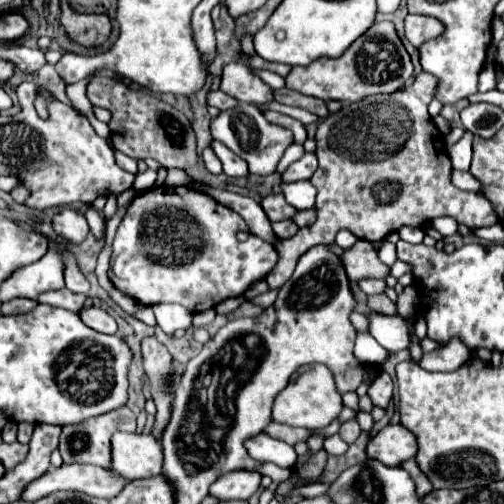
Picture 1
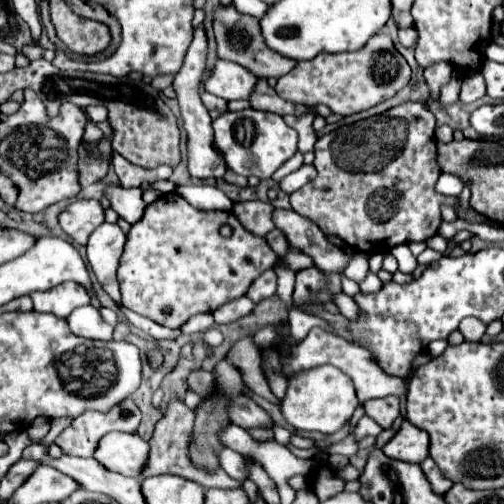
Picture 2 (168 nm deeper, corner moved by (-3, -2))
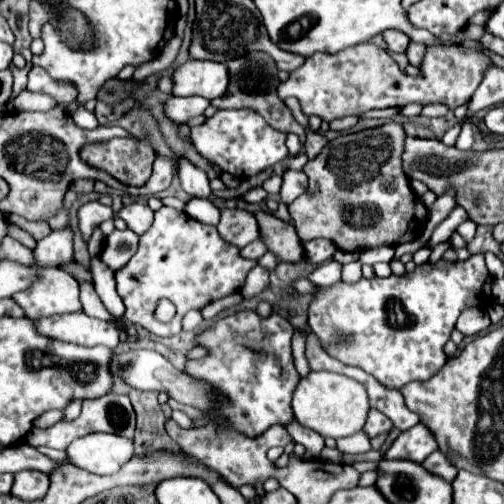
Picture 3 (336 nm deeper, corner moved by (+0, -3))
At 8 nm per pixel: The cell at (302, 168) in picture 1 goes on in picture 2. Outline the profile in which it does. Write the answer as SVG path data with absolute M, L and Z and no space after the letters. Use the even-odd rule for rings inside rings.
M303 165L303 167L301 167L301 169L297 169L295 173L287 175L279 185L281 185L281 189L283 189L287 195L291 195L293 191L301 189L305 183L313 181L313 179L315 179L315 175L317 175L317 171L315 171L315 167L313 167L313 165Z

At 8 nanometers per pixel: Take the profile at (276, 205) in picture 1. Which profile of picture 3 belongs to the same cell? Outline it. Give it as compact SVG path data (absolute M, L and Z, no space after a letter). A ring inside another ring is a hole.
M224 208L218 224L218 232L226 242L238 248L244 248L246 244L254 242L260 236L260 228L256 224L254 212L244 208Z

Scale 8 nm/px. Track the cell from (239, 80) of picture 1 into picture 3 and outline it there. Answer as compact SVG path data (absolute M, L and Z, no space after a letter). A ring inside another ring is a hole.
M188 60L174 72L174 96L204 96L208 100L224 96L228 88L228 68L222 62Z

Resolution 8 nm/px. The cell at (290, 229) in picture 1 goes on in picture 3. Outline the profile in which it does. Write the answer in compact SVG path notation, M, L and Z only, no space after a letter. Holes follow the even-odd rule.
M258 238L258 240L254 240L250 246L246 246L244 250L242 250L242 256L246 256L246 258L254 258L254 260L258 260L260 256L264 256L268 252L268 248L266 248L266 244Z

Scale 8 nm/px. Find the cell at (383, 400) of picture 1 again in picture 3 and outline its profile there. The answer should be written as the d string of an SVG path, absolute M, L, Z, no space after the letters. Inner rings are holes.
M370 408L370 412L368 412L368 420L366 420L366 424L364 424L364 430L366 430L366 434L368 434L370 438L374 438L374 436L378 436L378 434L386 434L386 432L390 432L392 426L394 426L392 420L388 420L380 410Z

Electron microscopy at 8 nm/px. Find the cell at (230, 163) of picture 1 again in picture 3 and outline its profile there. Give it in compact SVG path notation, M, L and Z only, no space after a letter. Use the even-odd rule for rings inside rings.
M178 158L178 176L182 182L182 188L196 198L208 198L210 196L210 180L204 170L196 168L188 158Z

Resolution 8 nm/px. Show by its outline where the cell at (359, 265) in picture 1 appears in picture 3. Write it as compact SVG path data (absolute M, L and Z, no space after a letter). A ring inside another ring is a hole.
M256 212L256 220L260 224L260 238L272 254L276 254L282 262L304 262L304 248L300 248L302 240L296 236L290 222L268 212Z

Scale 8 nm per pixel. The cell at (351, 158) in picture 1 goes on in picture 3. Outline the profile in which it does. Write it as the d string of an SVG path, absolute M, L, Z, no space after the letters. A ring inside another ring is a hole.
M388 122L378 128L360 130L354 134L342 134L330 140L322 152L308 160L304 172L310 180L308 190L298 196L290 206L290 216L294 220L294 228L302 240L328 238L344 252L360 252L378 246L398 246L402 242L412 242L422 236L428 220L428 210L412 192L408 176L402 170L402 154L404 154L406 132L398 122Z

